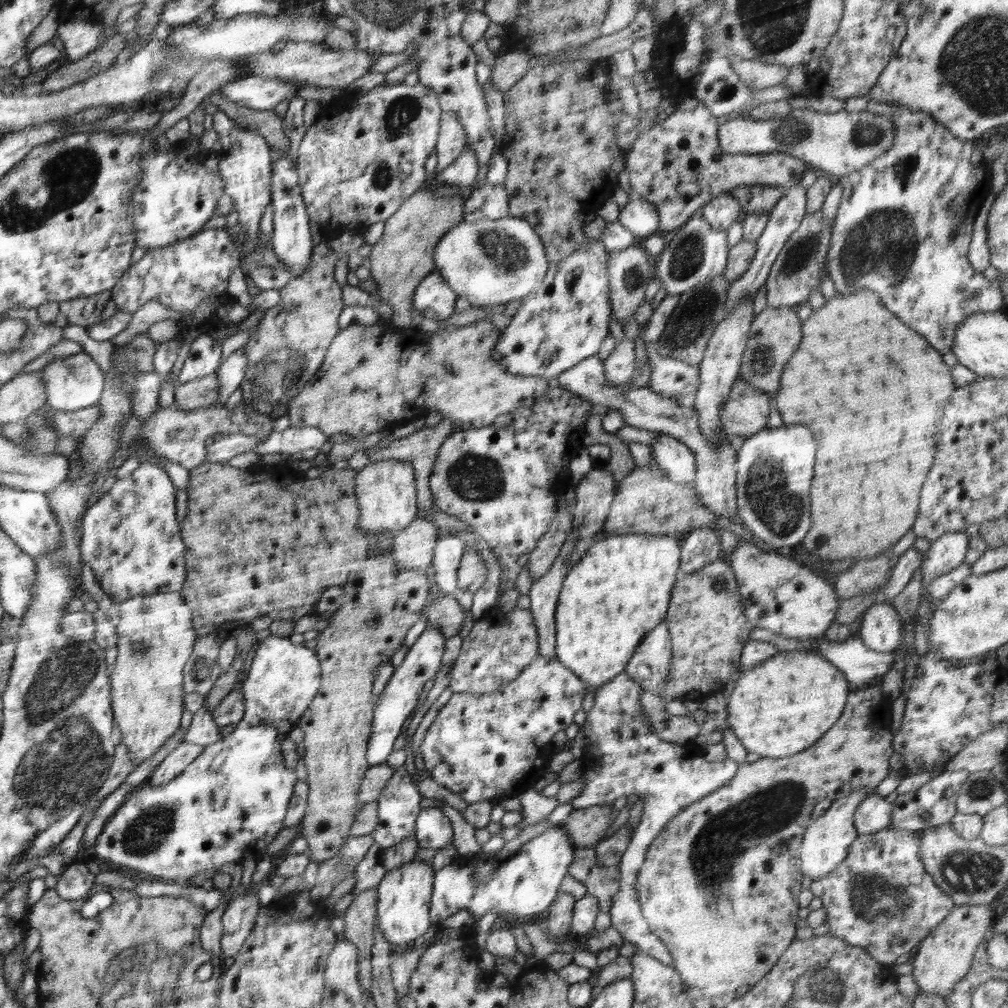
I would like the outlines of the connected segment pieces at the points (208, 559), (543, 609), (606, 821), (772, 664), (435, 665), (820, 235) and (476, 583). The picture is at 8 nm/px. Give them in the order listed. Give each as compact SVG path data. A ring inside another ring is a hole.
M203 463L189 471L190 481L188 489L185 491L188 498L188 513L185 522L180 525L180 537L184 541L184 567L186 567L186 580L180 594L193 610L193 625L197 636L202 637L208 633L217 632L220 630L221 624L229 621L250 625L254 618L264 615L270 615L274 621L300 620L306 614L317 613L318 601L325 590L333 586L342 587L348 580L348 574L354 572L356 566L376 566L370 562L366 564L366 558L368 558L368 550L370 550L370 558L379 556L379 548L369 546L368 537L357 528L359 508L354 493L357 471L354 471L350 466L342 470L335 470L330 465L327 471L316 476L314 480L286 484L284 478L273 480L270 471L264 472L264 469L258 468L258 464L250 466L250 468L235 468L227 463Z
M572 528L550 570L535 580L527 595L531 600L530 609L534 623L536 623L536 631L538 631L539 655L548 658L548 660L556 656L555 610L563 581L569 570L566 568L566 561L570 561L568 555L574 549L578 535L580 535L578 531Z
M594 806L573 809L564 825L574 847L596 847L602 836L612 825L610 815L614 806Z
M784 651L747 671L741 671L738 681L726 699L727 728L750 751L761 757L779 759L792 756L812 746L837 722L844 711L848 696L848 681L844 674L816 652Z
M426 626L421 636L410 647L402 663L394 669L392 677L378 696L378 702L374 704L374 720L371 723L371 735L366 749L366 760L370 767L386 763L388 756L392 755L392 746L401 734L404 722L415 710L416 702L422 694L422 687L427 680L434 678L439 670L445 642L446 638L436 626Z
M822 210L804 215L800 226L790 235L772 264L772 270L769 272L766 283L768 308L792 307L798 309L810 298L814 290L820 289L822 268L824 268L824 262L827 262L834 222L835 219L824 219Z
M466 545L456 574L458 591L476 593L487 580L486 576L488 566L484 564L482 555Z

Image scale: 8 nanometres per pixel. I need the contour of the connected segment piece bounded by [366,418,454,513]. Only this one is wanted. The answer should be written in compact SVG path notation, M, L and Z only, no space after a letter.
M442 418L442 420L433 427L425 426L424 428L415 431L412 435L408 435L404 438L394 440L388 444L388 446L380 446L379 448L370 448L366 451L370 463L376 463L381 461L398 460L409 463L415 472L415 486L417 495L417 513L428 512L432 508L436 508L434 504L434 496L429 488L429 479L431 471L433 470L433 463L436 461L437 451L440 449L440 445L454 432L452 428L452 422L448 418Z

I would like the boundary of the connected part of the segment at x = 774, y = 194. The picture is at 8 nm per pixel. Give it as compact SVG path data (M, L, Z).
M740 185L728 192L740 202L743 215L768 213L784 194L784 189L770 185Z

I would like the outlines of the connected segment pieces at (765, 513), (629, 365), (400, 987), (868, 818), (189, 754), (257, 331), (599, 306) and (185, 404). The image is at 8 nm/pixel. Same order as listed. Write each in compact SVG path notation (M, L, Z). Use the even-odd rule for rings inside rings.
M806 426L766 428L746 438L736 455L737 514L762 549L799 544L810 528L810 482L816 440ZM800 492L800 498L796 498Z
M622 340L612 349L612 353L606 357L603 364L604 376L608 384L623 386L629 378L632 378L632 372L636 366L634 342Z
M433 924L424 936L420 936L414 942L414 947L407 954L399 955L391 962L391 976L399 999L404 999L408 994L410 977L416 970L421 955L429 948L435 933L438 931L438 925Z
M870 794L854 811L854 828L858 835L872 834L890 827L891 798Z
M182 742L174 751L157 766L152 776L148 778L148 783L158 786L170 782L170 780L180 775L184 769L204 750L202 745L190 742Z
M331 254L326 258L320 258L302 276L291 278L279 290L280 302L266 311L259 325L254 327L246 344L242 346L241 350L244 350L244 354L248 358L245 377L240 383L244 408L246 405L251 405L260 414L270 414L277 405L287 405L308 384L308 380L314 378L322 366L328 347L337 335L337 331L340 330L337 320L345 307L342 300L342 287L338 285L334 277L336 262L338 262L337 257Z
M589 239L586 246L568 256L568 259L551 265L542 284L536 286L528 297L521 299L522 306L518 312L514 312L511 322L502 330L502 336L492 352L498 364L506 367L510 375L532 375L554 383L560 373L572 368L580 360L600 354L604 337L610 333L607 252L602 242Z
M210 373L199 379L189 380L175 387L174 408L184 411L218 405L220 382L217 373Z

